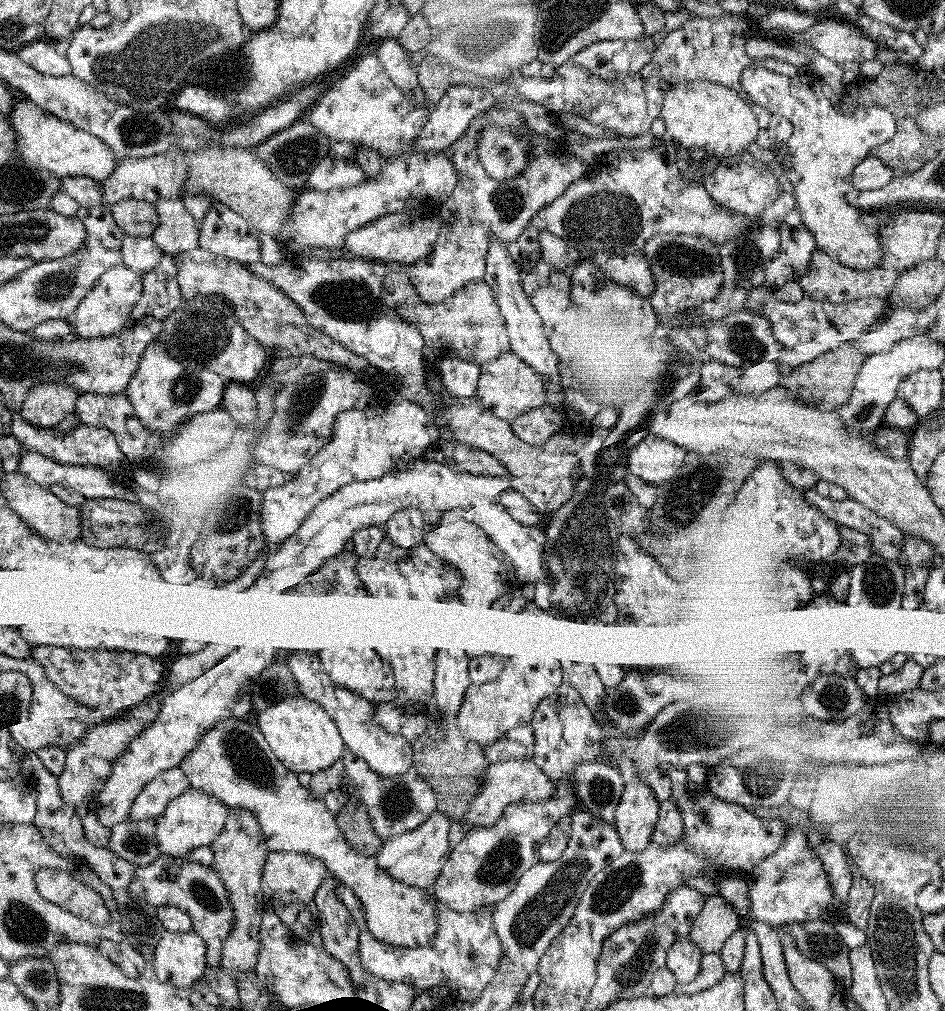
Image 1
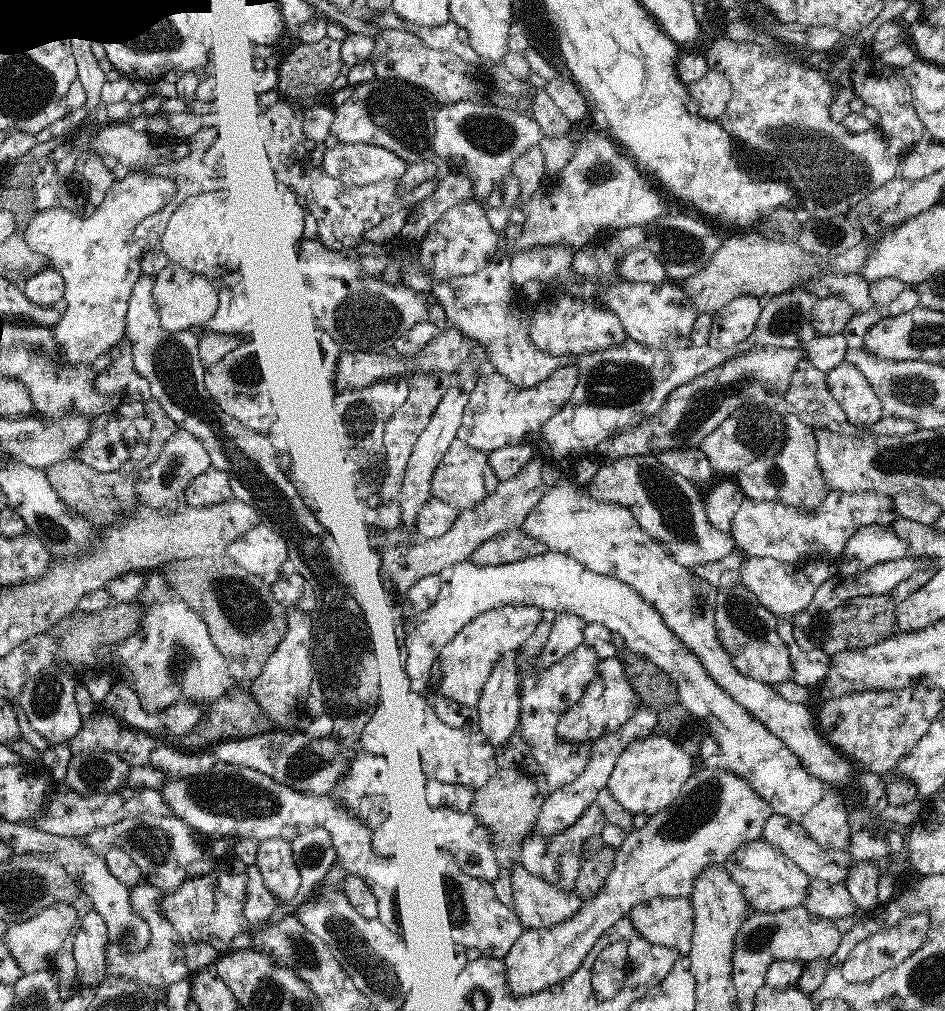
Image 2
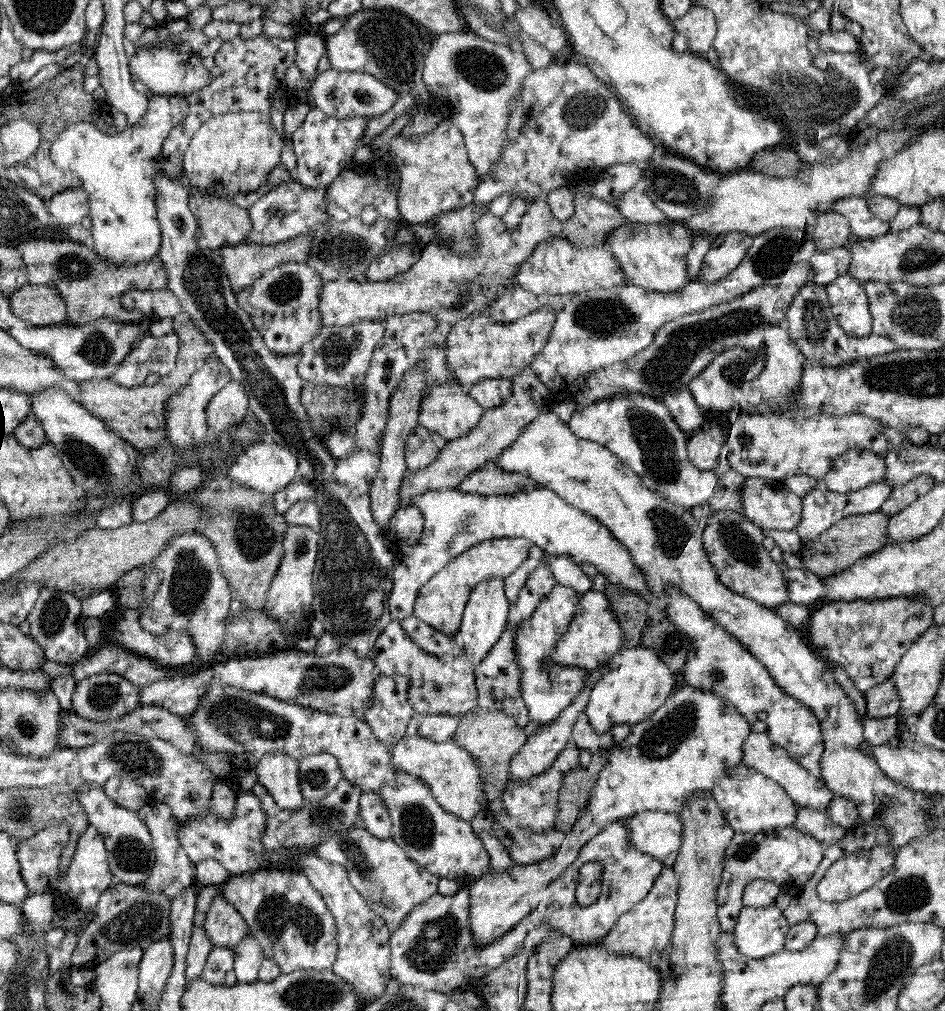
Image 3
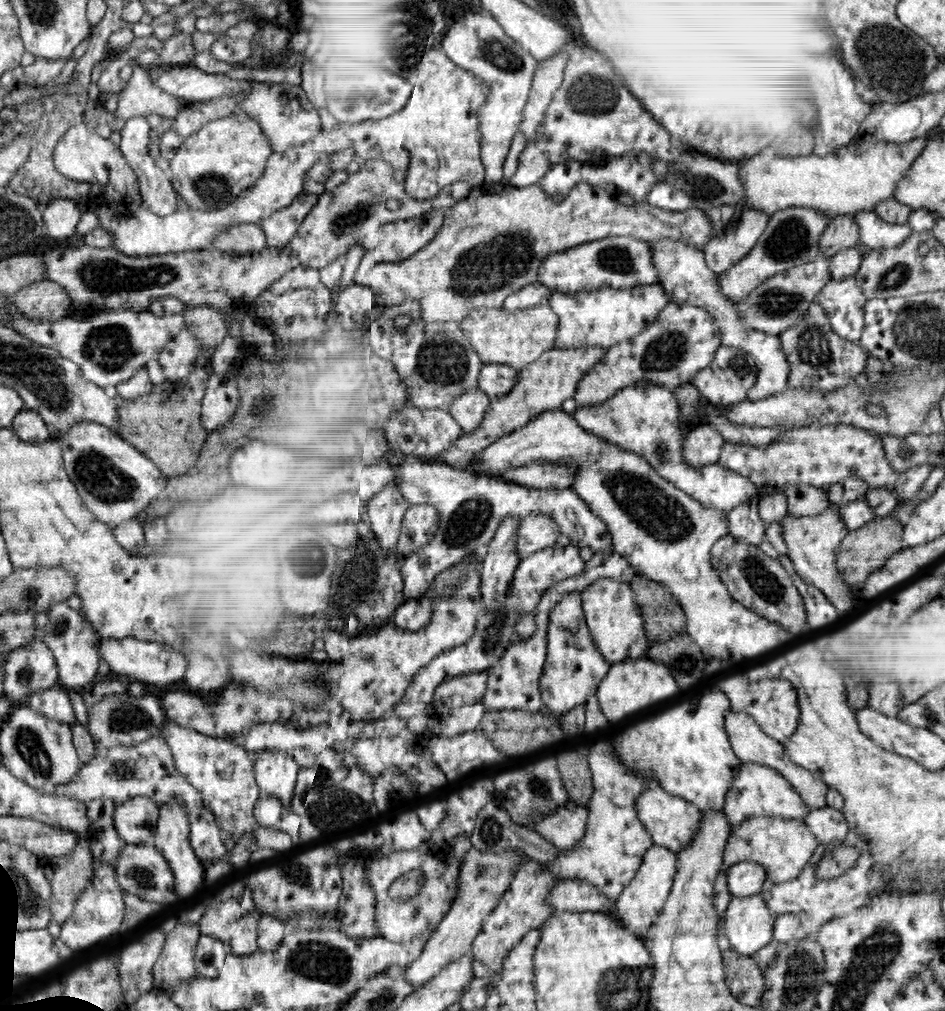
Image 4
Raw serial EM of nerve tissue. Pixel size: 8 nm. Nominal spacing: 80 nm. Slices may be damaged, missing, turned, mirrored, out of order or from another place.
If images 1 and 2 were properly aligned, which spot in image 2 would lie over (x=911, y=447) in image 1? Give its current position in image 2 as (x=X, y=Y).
(x=3, y=561)

